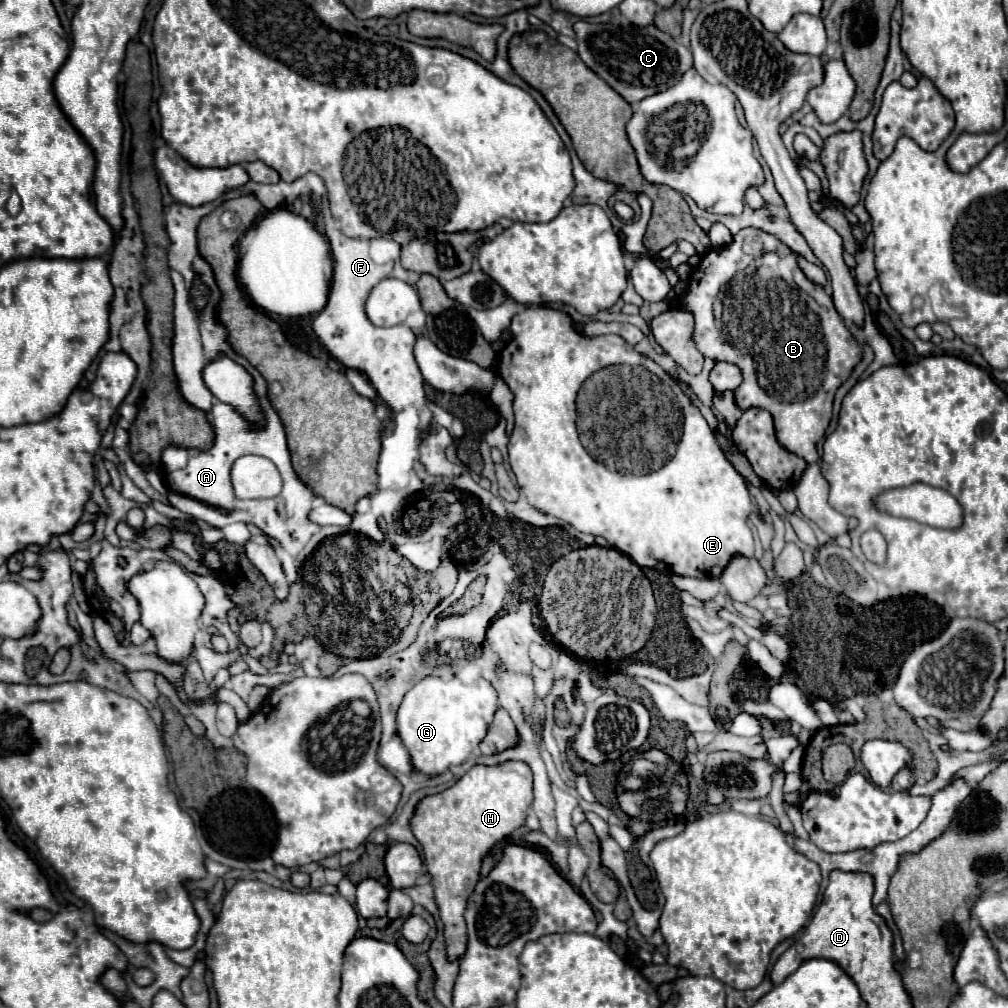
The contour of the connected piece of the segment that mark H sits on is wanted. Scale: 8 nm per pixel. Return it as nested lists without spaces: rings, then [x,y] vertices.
[[[506,761],[472,767],[454,787],[422,799],[416,807],[412,833],[424,849],[424,865],[434,881],[450,959],[458,959],[466,949],[464,909],[478,883],[482,859],[494,849],[494,845],[526,823],[526,811],[532,801],[532,771],[528,763]]]

